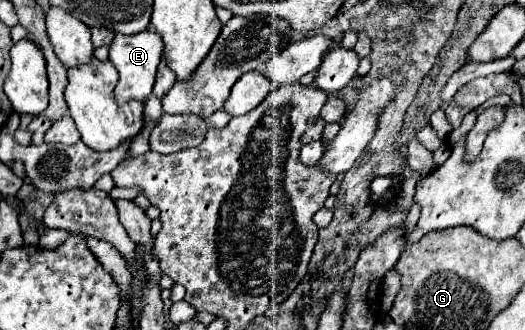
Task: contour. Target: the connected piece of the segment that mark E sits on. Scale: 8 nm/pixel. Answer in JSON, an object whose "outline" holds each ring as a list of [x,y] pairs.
{"outline":[[[145,30],[145,32],[133,34],[133,36],[115,34],[115,38],[109,46],[109,60],[113,62],[113,66],[119,72],[119,82],[115,86],[119,102],[127,102],[127,100],[145,102],[147,100],[147,96],[151,94],[153,84],[155,84],[155,74],[161,64],[161,54],[163,54],[163,40],[161,40],[161,34],[157,34],[153,30]]]}

